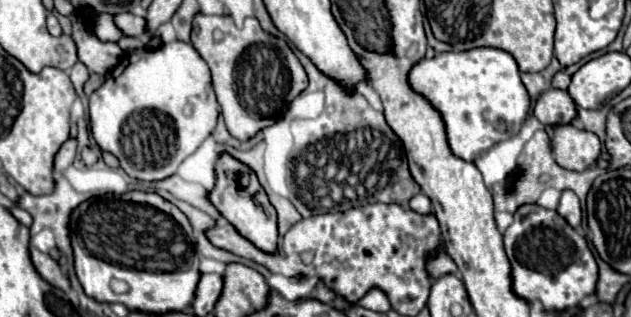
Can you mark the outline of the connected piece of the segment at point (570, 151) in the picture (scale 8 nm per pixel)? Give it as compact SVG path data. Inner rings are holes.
M560 125L552 129L552 149L554 159L560 167L572 171L584 171L596 163L600 157L602 143L590 133L576 129L574 125Z

